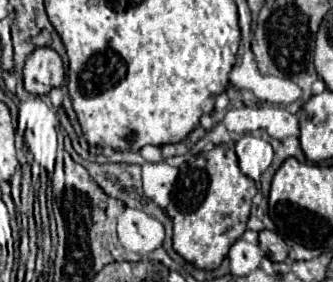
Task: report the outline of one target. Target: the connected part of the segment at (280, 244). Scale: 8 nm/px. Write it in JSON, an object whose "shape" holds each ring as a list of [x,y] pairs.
{"shape":[[[271,230],[259,232],[259,246],[271,262],[285,262],[287,252],[289,252],[285,240],[279,234],[271,232]]]}

